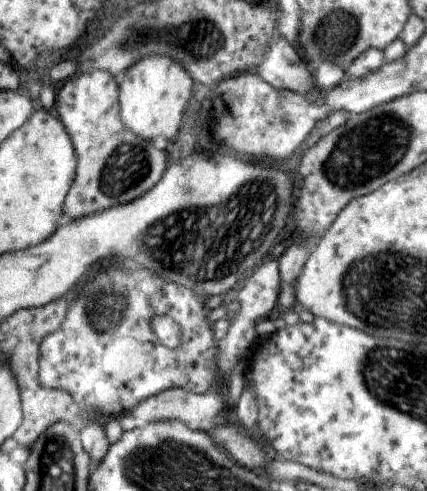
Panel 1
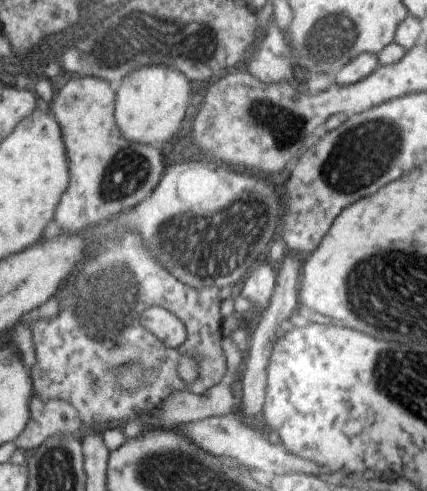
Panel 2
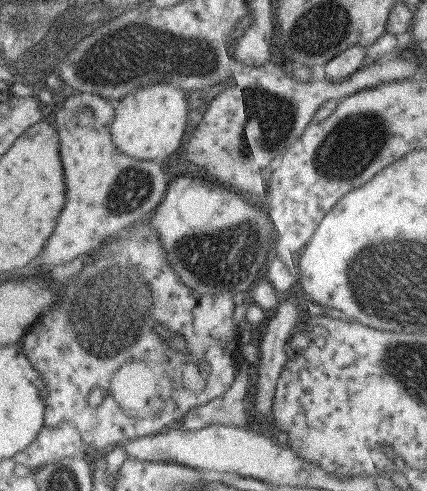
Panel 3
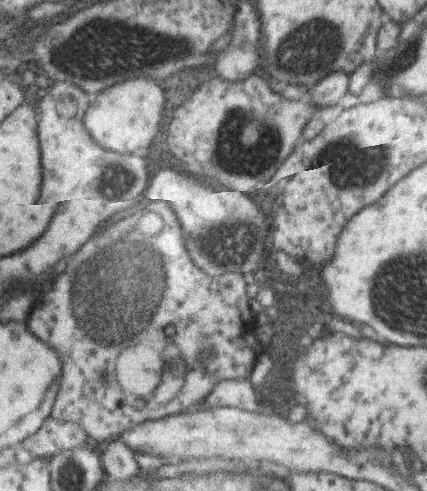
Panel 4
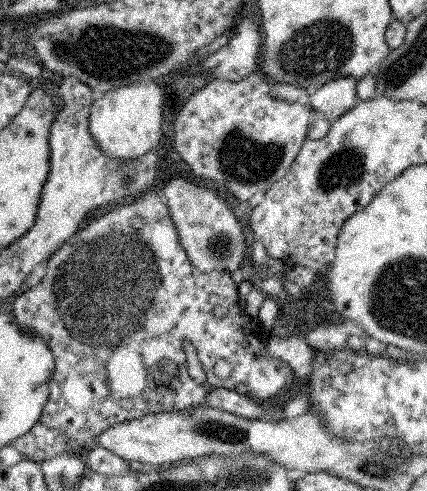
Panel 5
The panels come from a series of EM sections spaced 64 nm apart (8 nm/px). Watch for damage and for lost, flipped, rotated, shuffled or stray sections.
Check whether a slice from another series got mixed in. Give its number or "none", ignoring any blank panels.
none

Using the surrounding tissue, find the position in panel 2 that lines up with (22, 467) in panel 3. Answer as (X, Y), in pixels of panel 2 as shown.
(17, 454)

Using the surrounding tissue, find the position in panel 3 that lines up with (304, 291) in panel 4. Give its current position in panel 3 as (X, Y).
(297, 306)

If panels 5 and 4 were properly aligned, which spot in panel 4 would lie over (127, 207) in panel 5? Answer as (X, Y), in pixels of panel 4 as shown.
(139, 205)

